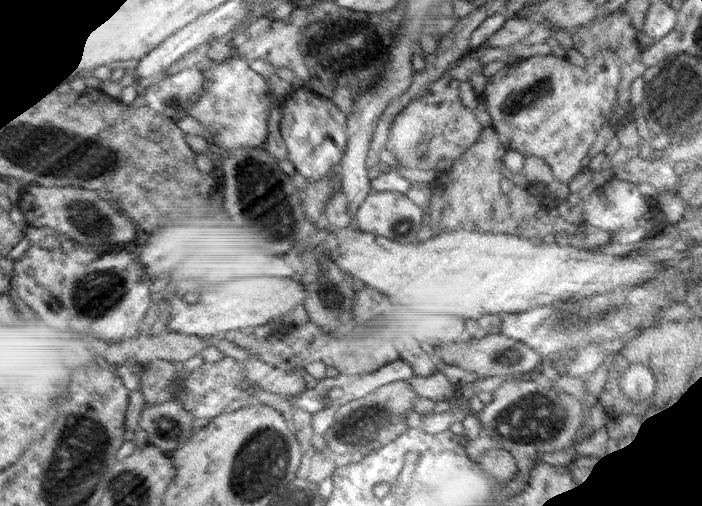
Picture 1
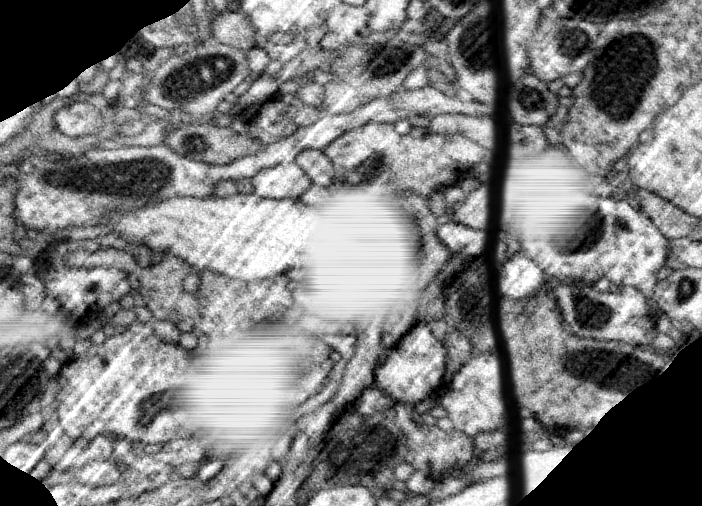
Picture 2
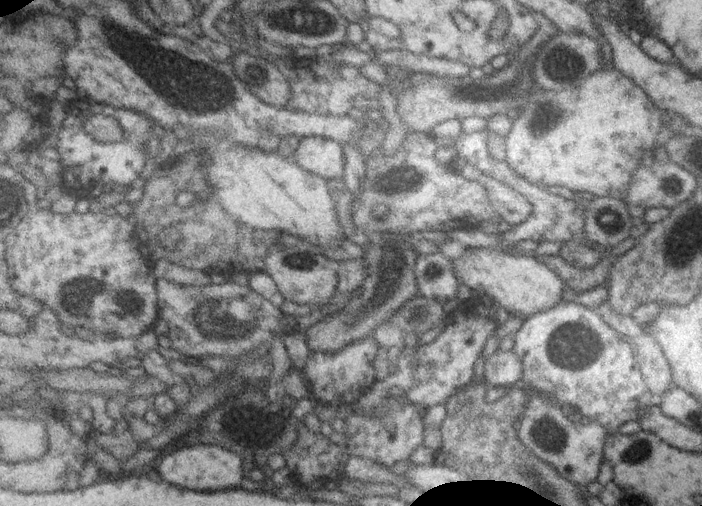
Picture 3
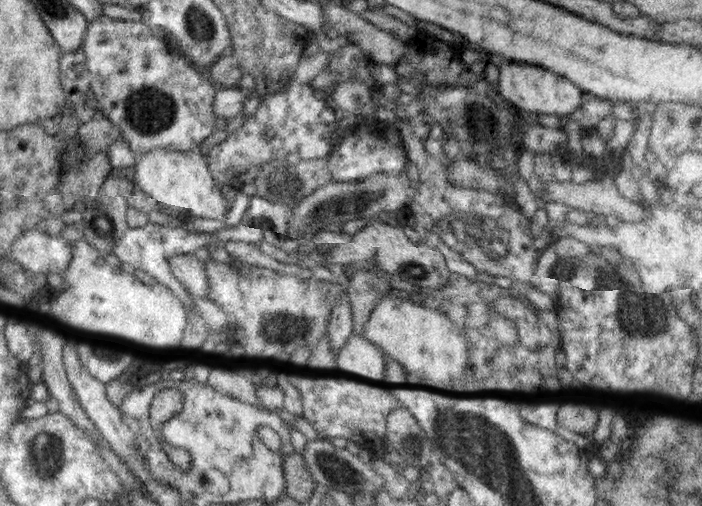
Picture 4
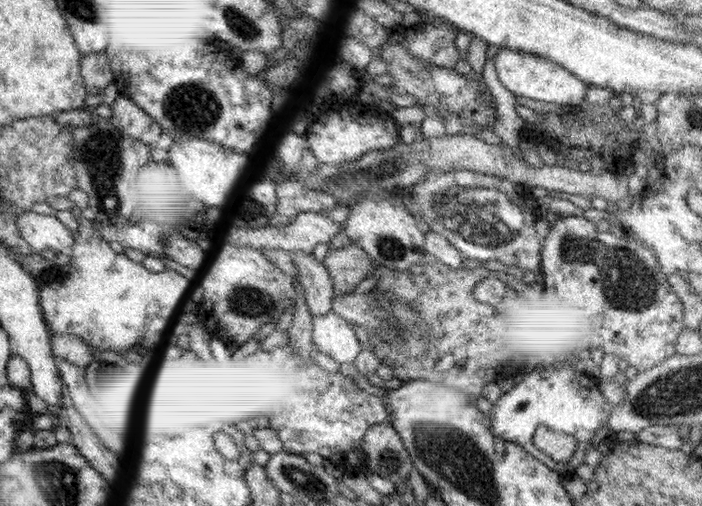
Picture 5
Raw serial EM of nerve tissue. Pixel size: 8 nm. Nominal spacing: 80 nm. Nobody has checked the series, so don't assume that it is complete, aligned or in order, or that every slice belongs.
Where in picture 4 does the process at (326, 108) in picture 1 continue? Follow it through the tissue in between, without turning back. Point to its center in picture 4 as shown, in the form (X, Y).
(368, 148)

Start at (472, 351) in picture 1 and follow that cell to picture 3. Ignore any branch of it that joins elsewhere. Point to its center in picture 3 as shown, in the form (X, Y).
(265, 81)

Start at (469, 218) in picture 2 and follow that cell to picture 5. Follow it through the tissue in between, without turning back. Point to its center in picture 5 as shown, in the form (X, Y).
(221, 178)

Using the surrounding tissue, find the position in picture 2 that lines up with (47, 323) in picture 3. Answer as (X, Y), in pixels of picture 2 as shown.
(123, 457)

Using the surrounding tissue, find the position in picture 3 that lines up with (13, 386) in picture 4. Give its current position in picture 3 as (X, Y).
(650, 10)

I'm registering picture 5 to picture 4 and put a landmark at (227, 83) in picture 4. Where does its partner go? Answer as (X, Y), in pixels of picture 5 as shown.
(276, 90)

